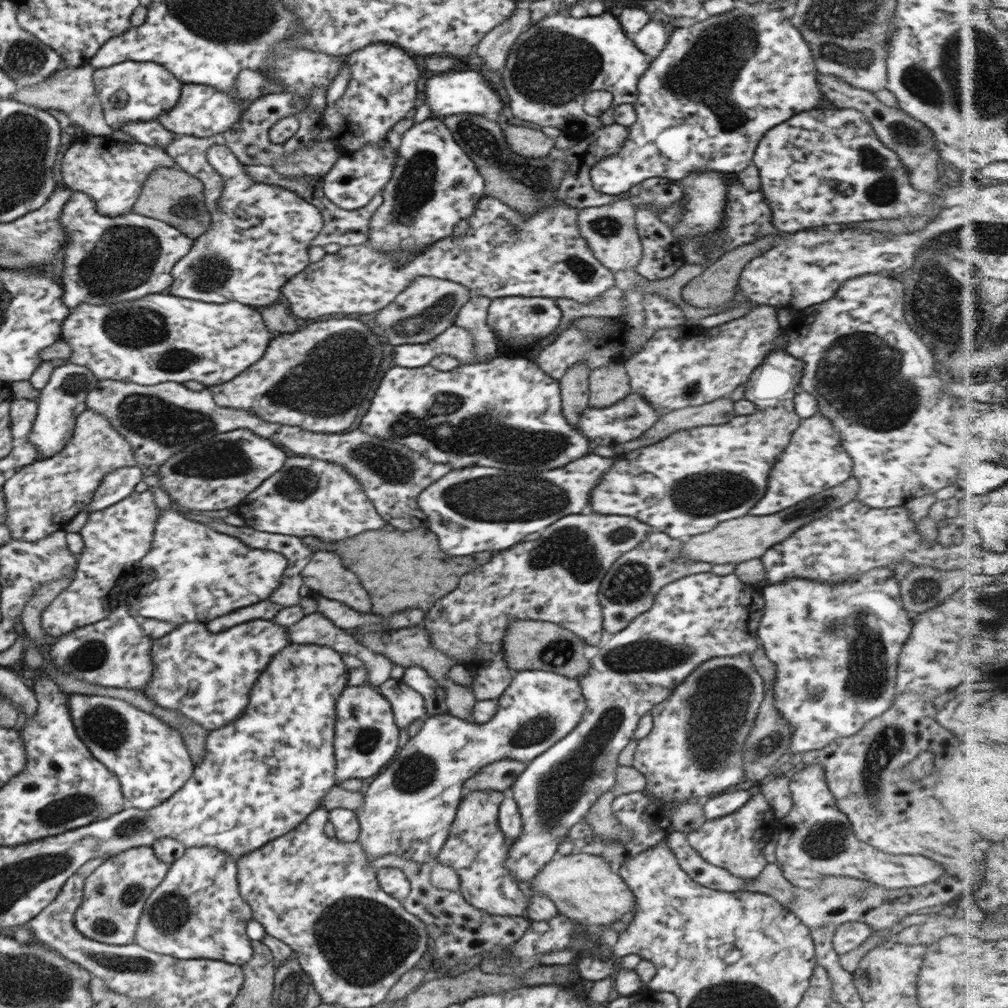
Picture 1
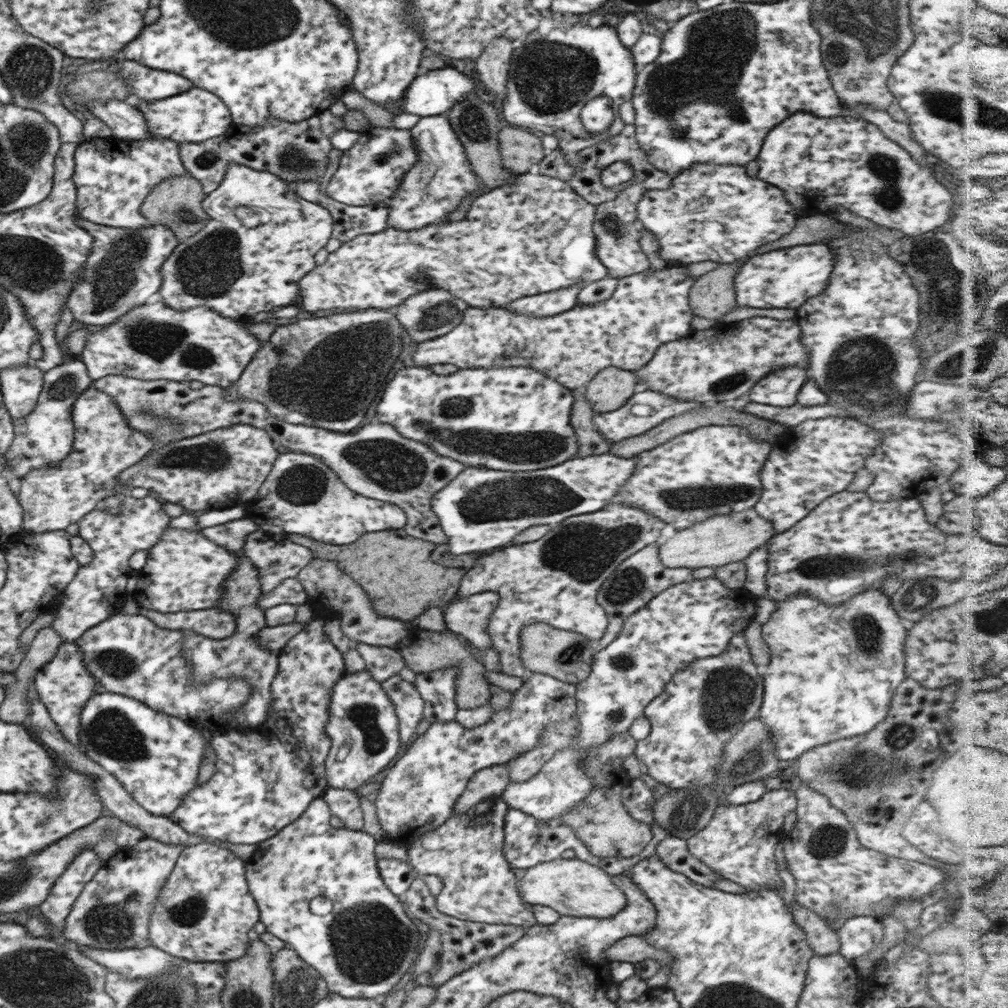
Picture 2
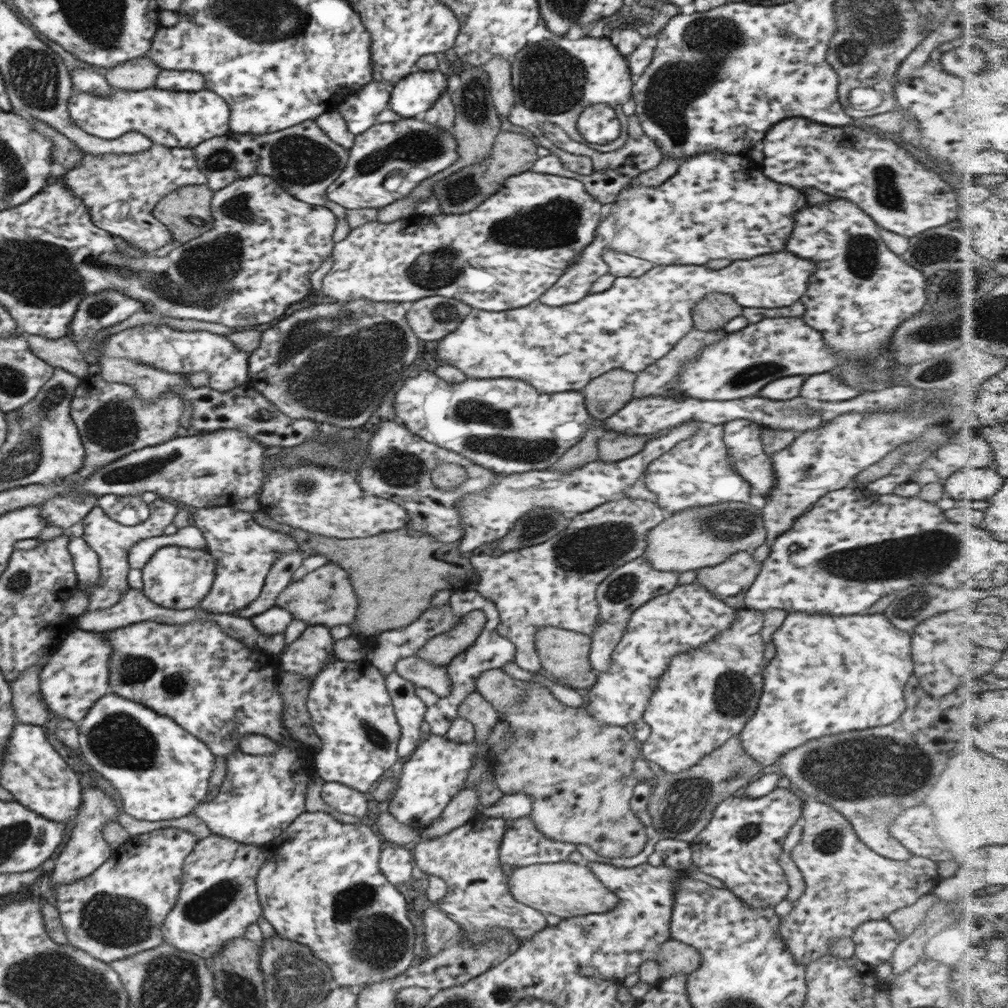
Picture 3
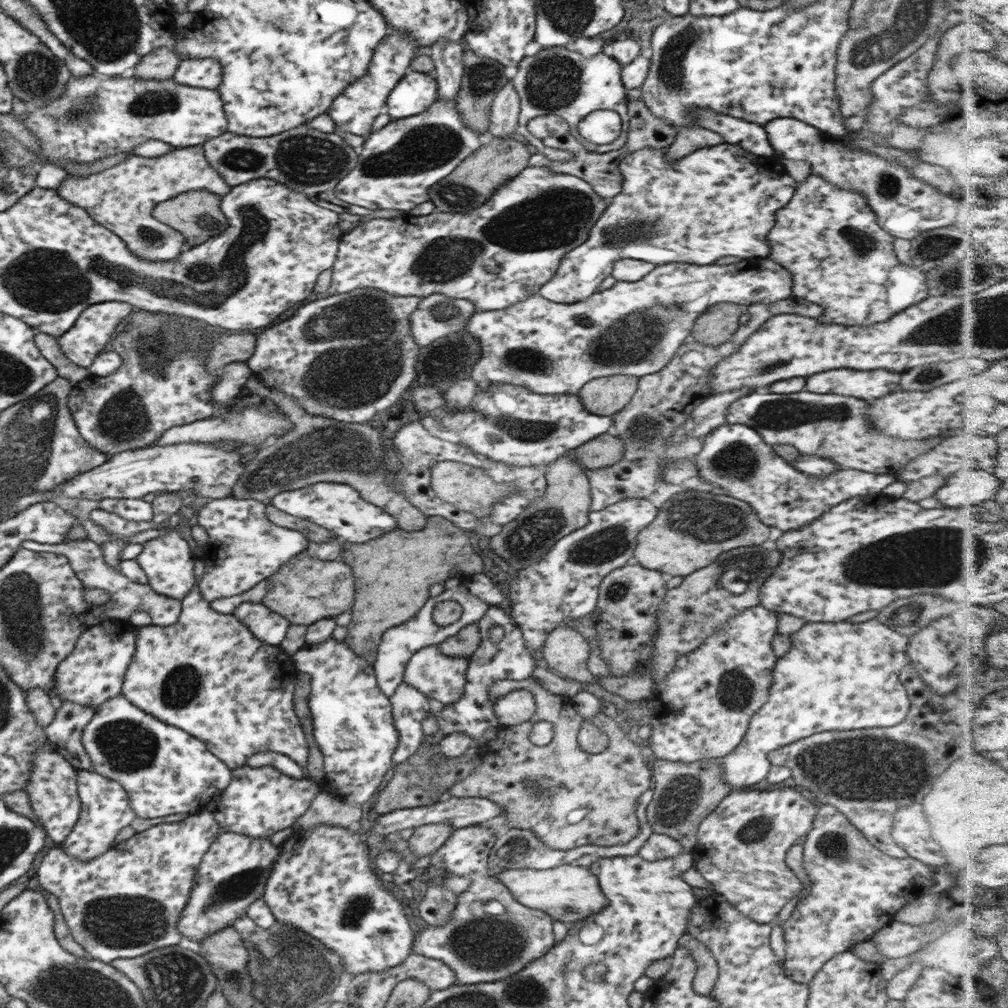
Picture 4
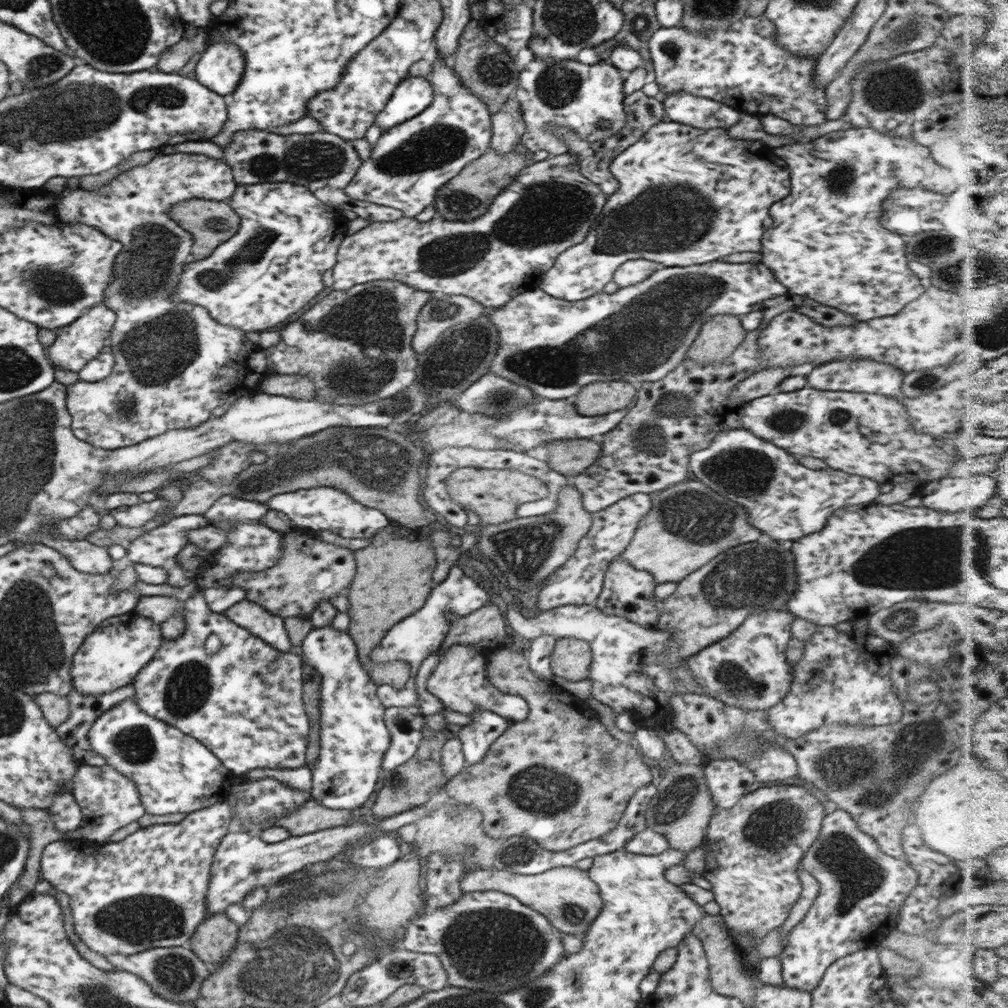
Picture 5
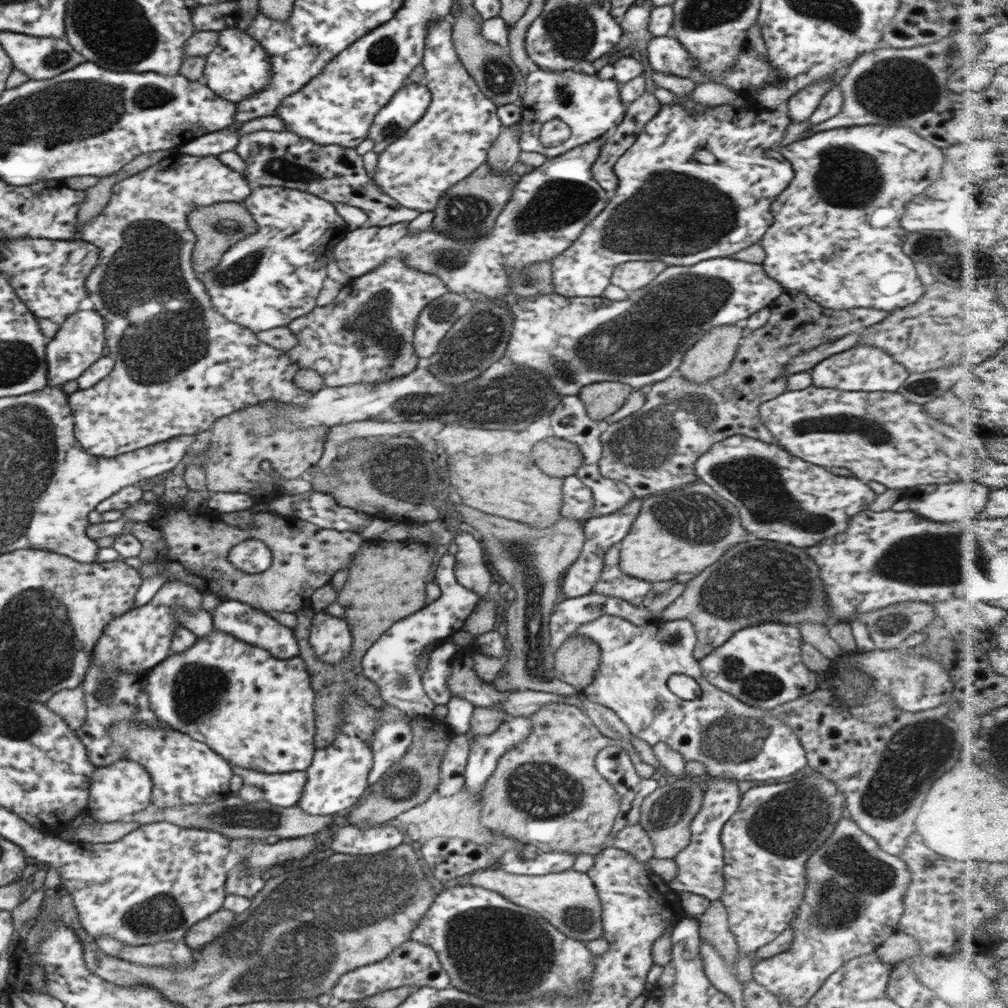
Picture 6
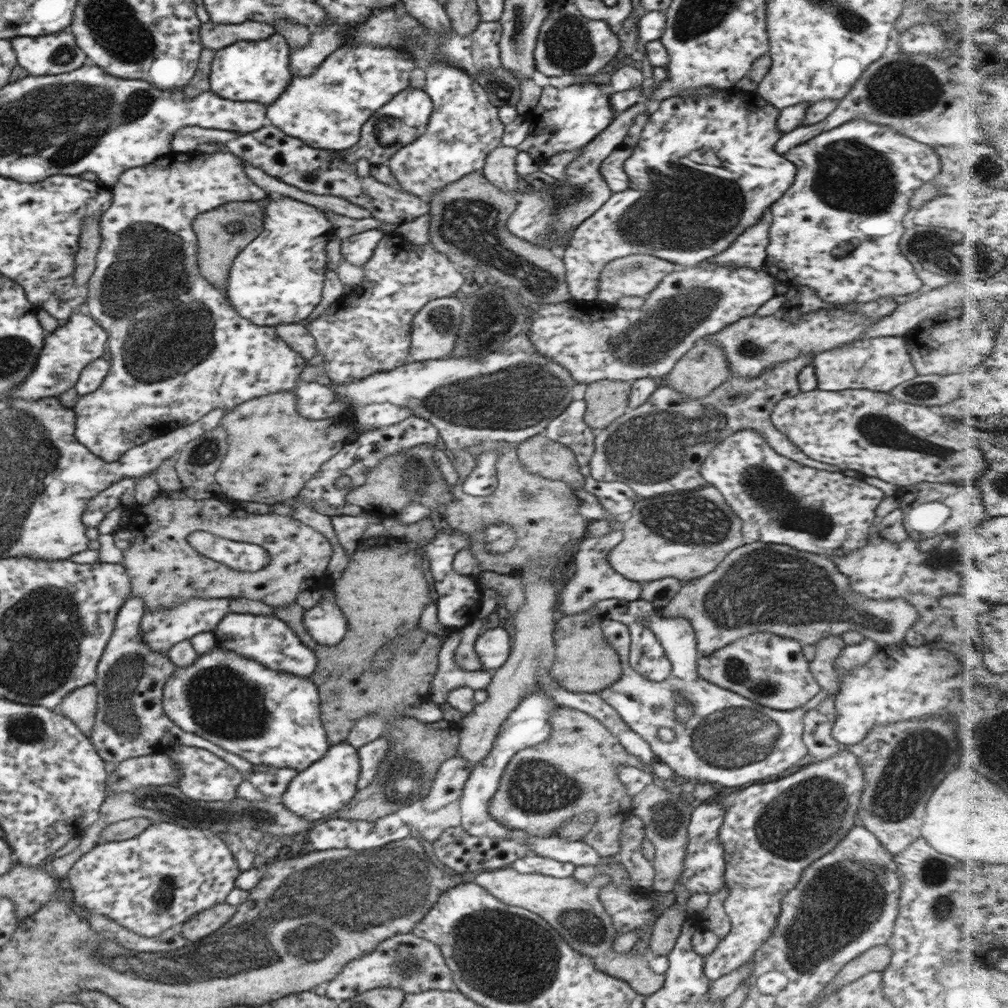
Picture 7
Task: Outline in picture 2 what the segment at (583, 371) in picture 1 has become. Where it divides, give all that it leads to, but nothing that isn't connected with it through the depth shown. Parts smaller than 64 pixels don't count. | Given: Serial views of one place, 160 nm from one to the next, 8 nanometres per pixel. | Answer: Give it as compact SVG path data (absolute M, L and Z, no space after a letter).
M585 387L571 391L575 399L569 413L569 422L576 434L575 438L578 445L575 457L583 458L589 455L607 453L609 442L602 438L592 423L594 410L586 398Z

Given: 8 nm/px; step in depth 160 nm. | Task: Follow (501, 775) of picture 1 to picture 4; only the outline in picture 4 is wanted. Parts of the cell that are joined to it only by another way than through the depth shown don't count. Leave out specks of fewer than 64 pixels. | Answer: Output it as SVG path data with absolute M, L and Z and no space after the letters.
M443 821L415 827L412 835L407 839L409 850L422 863L424 861L423 856L433 854L452 831L453 826Z

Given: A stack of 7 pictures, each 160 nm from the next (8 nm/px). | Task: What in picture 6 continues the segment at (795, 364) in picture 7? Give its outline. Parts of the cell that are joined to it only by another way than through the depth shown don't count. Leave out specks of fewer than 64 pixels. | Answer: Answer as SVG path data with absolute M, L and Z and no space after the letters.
M785 292L775 298L768 309L770 315L762 327L744 333L734 359L717 376L703 383L692 383L676 373L643 388L645 402L633 414L603 426L600 434L602 451L597 461L601 477L625 483L633 497L642 499L650 495L674 491L685 485L695 483L694 462L714 443L721 442L728 435L742 436L777 445L770 432L760 424L758 406L760 402L775 398L786 391L784 366L799 353L817 345L833 342L851 332L856 332L872 324L881 322L888 313L885 310L857 308L849 310L825 309L807 300L801 292Z

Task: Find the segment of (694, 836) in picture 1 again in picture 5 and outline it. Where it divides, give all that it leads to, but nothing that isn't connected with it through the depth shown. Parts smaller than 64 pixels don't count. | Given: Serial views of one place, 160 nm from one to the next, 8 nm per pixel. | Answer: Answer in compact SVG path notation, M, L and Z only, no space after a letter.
M801 786L759 788L741 795L728 809L712 811L704 834L704 842L707 842L704 879L710 884L714 901L720 908L719 916L729 934L749 935L757 944L786 920L791 905L801 892L796 873L800 858L818 836L825 815L825 806Z

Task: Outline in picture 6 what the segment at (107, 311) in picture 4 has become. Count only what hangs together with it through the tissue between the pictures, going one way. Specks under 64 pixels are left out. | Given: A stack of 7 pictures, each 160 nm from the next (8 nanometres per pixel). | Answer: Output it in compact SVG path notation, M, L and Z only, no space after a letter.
M93 309L78 310L64 318L57 332L45 345L47 386L62 386L64 382L75 380L89 365L101 357L105 349L105 323L105 319Z

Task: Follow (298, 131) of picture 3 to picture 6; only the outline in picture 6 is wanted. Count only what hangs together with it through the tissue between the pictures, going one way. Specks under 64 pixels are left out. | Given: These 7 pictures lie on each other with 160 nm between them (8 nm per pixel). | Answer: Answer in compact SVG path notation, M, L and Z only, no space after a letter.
M258 130L239 136L234 151L245 163L247 174L243 178L251 187L287 188L313 194L331 204L355 206L368 216L367 225L375 228L408 224L419 214L416 210L397 205L395 200L381 193L381 189L366 174L361 155L355 153L355 149L321 146L287 130Z

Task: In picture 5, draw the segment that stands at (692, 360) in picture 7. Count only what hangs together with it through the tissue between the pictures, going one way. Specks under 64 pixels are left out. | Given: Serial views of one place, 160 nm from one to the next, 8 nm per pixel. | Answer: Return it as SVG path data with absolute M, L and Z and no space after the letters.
M714 314L707 321L698 325L697 336L686 350L687 359L693 359L698 365L711 365L728 357L733 349L743 340L746 330L740 325L740 319L735 315Z

